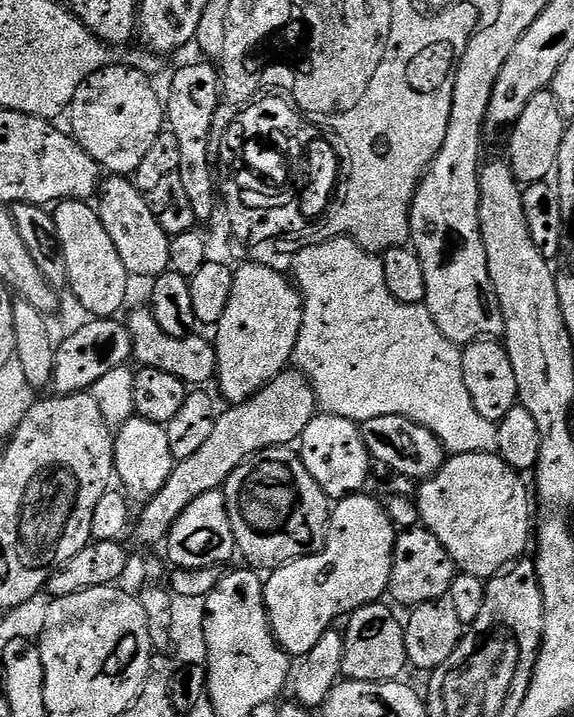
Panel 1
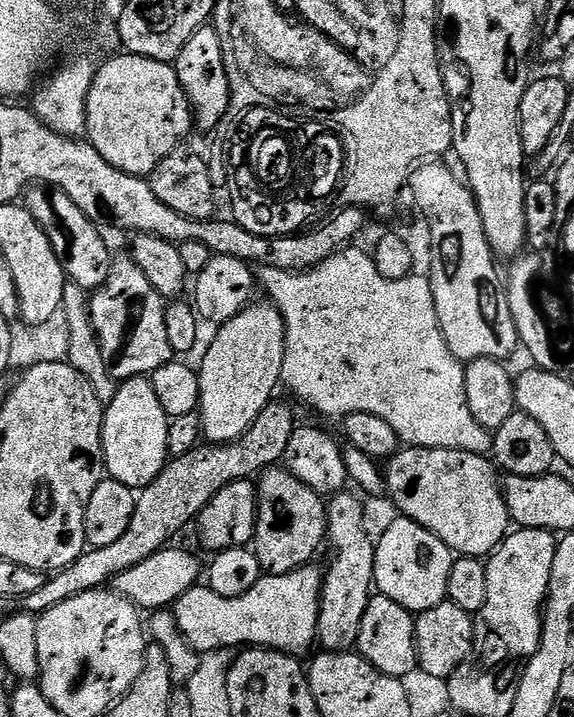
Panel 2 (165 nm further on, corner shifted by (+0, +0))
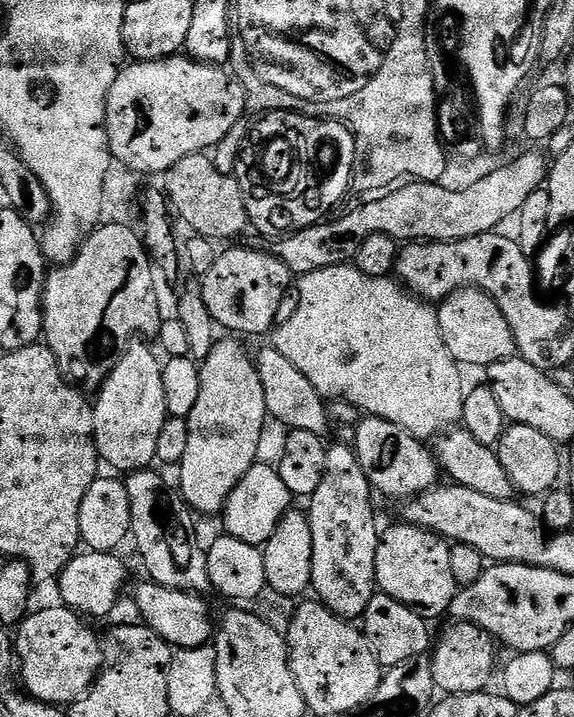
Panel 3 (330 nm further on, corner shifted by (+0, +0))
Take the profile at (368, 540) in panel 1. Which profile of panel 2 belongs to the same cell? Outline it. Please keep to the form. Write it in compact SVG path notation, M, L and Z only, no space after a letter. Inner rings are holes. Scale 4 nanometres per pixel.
M305 566L296 568L281 576L271 574L261 575L250 590L241 596L219 596L215 590L207 586L197 586L186 590L177 598L174 605L174 619L180 637L191 648L201 654L206 651L220 652L224 648L243 649L245 646L254 648L270 648L273 652L301 654L316 640L316 627L320 613L320 586L322 583L321 569Z

